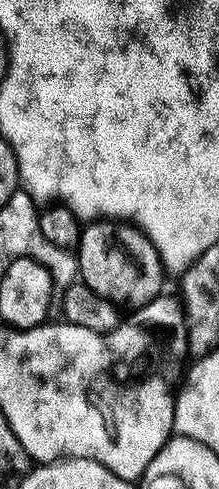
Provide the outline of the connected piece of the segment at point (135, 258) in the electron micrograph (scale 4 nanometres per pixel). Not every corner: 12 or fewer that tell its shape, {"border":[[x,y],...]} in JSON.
{"border":[[94,220],[80,283],[118,309],[162,295],[161,255],[136,224]]}

